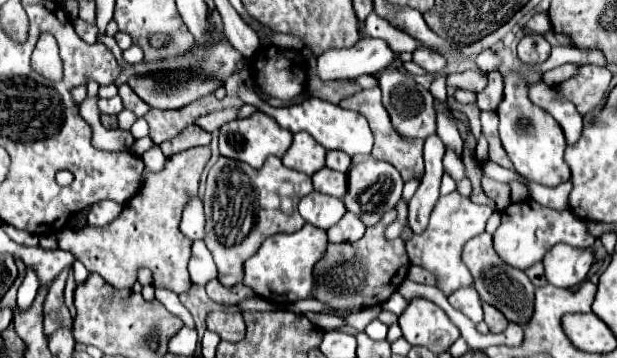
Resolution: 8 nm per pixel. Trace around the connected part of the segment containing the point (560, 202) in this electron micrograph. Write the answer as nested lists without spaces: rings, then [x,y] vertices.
[[[527,181],[527,183],[529,183],[529,189],[531,189],[531,197],[537,203],[541,203],[545,207],[551,207],[551,209],[557,209],[557,211],[569,209],[567,197],[571,193],[571,181],[561,183],[557,187],[543,187],[543,185],[533,183],[533,181]]]

